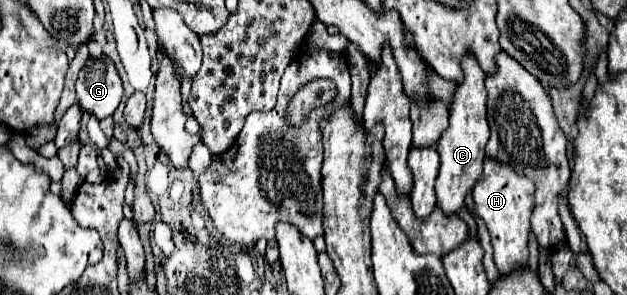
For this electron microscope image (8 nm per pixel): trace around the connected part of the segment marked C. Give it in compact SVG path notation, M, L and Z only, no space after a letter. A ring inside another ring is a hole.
M473 56L463 58L463 72L465 82L457 86L453 106L449 110L449 128L447 134L439 140L437 152L441 156L439 174L435 180L435 194L437 194L437 206L443 210L443 214L451 216L457 214L461 208L465 208L465 198L471 194L473 186L483 174L483 162L485 162L485 144L489 140L489 124L487 124L487 112L485 112L485 76L479 68L477 60Z

